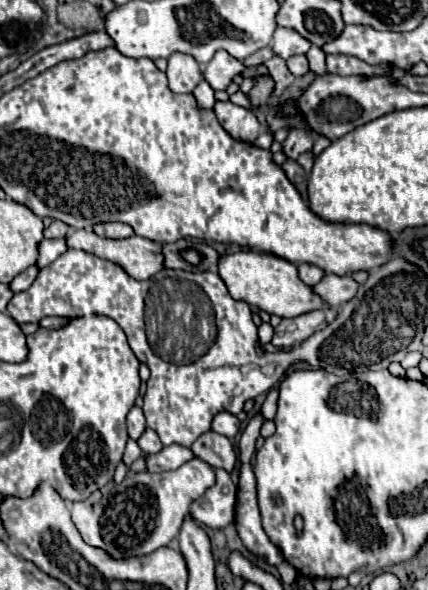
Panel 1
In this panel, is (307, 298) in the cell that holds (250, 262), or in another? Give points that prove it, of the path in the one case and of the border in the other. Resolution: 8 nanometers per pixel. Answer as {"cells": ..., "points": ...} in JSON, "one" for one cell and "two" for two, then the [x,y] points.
{"cells":"one","points":[[282,278]]}

